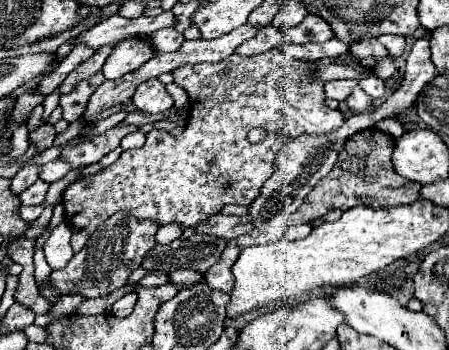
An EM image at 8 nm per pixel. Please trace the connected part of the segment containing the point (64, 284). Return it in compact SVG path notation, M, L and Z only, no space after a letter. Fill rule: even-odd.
M117 211L105 221L105 225L101 225L101 229L91 233L85 247L73 255L65 269L51 273L53 287L63 293L69 285L73 285L73 293L83 297L105 297L107 293L125 287L129 275L141 265L141 257L153 249L157 227L157 221L137 219L131 213Z

